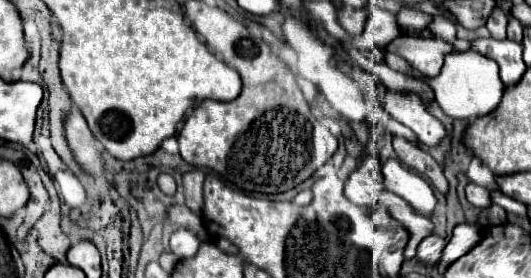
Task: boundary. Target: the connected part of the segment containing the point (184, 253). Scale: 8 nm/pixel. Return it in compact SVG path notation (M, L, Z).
M183 228L175 230L169 240L171 252L179 258L191 258L197 252L199 244L201 244L201 240L191 230L183 230Z

